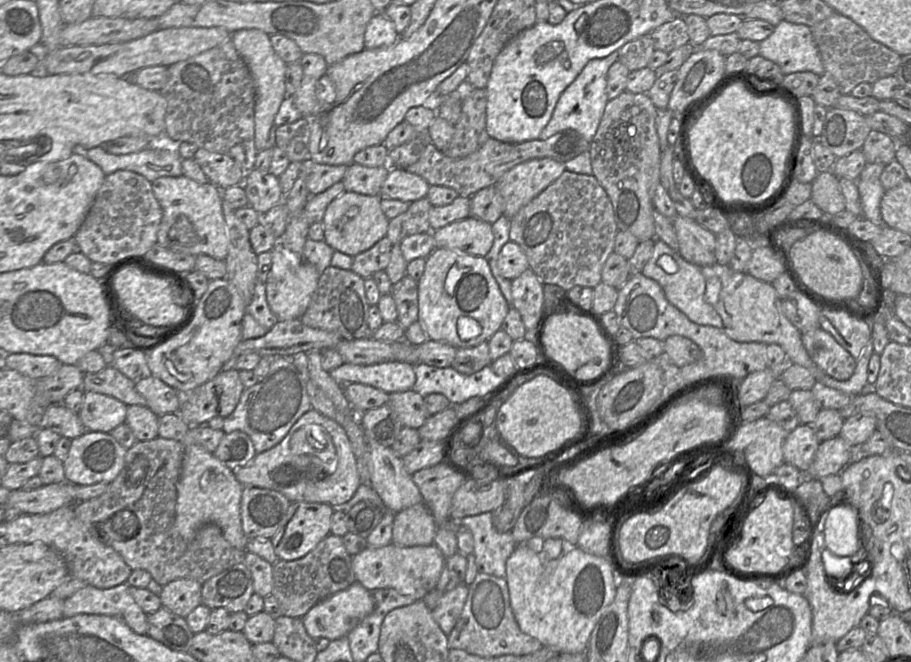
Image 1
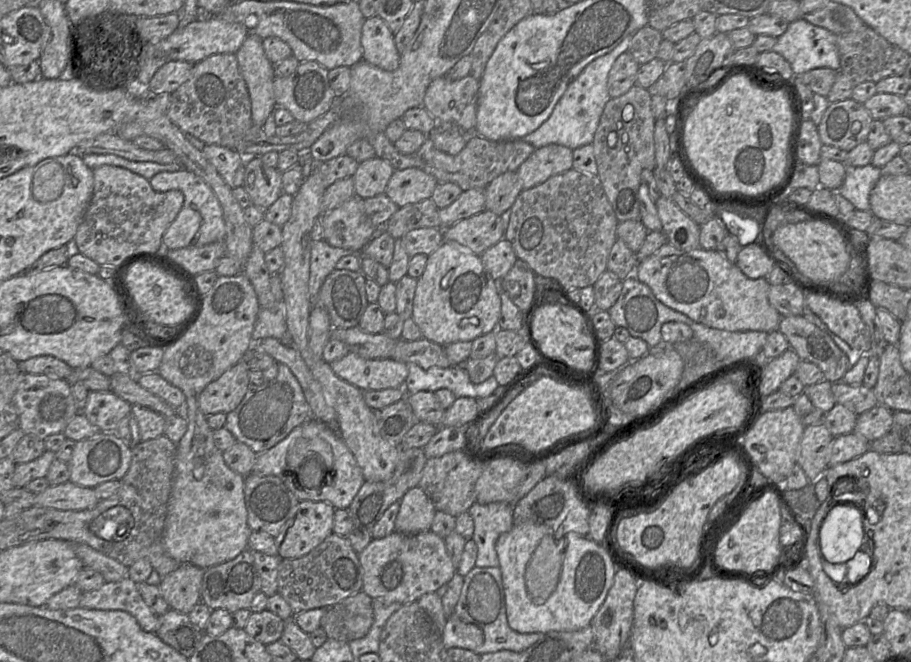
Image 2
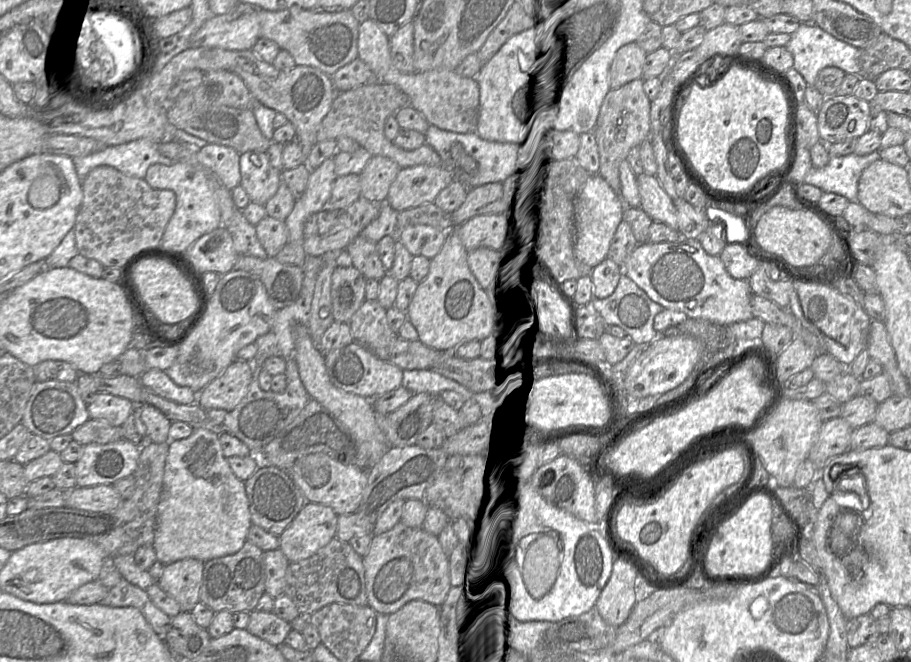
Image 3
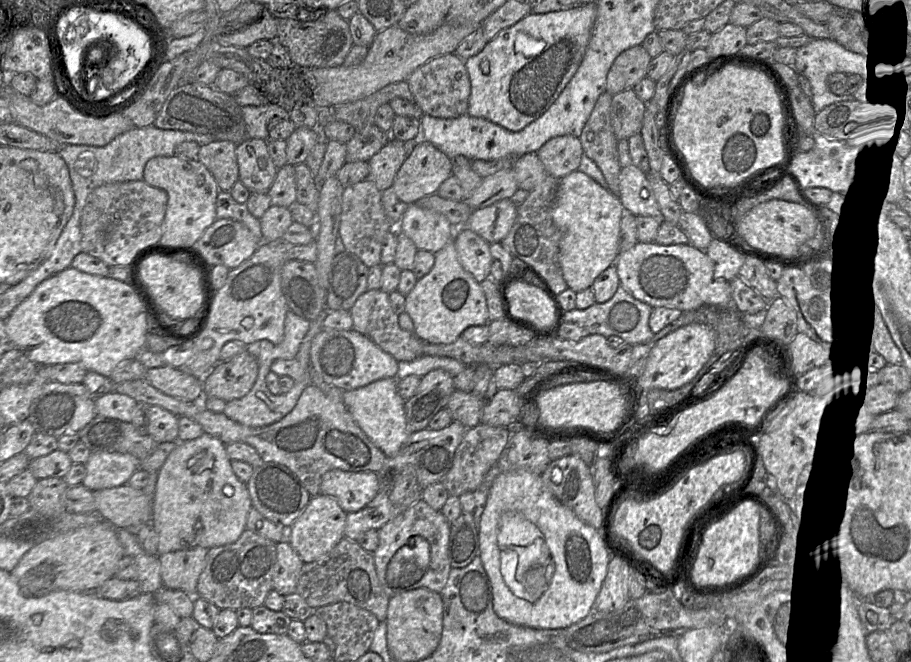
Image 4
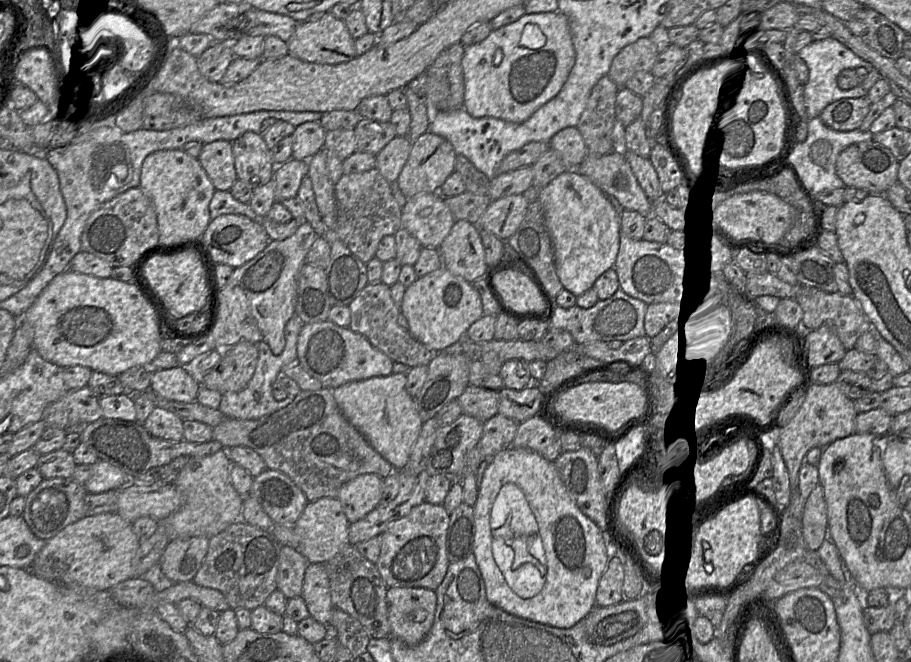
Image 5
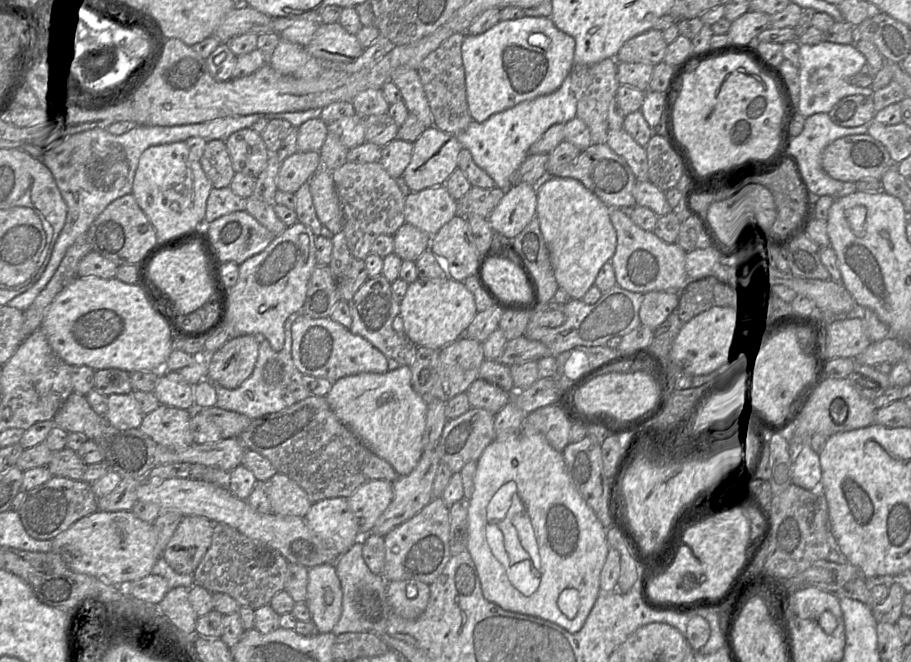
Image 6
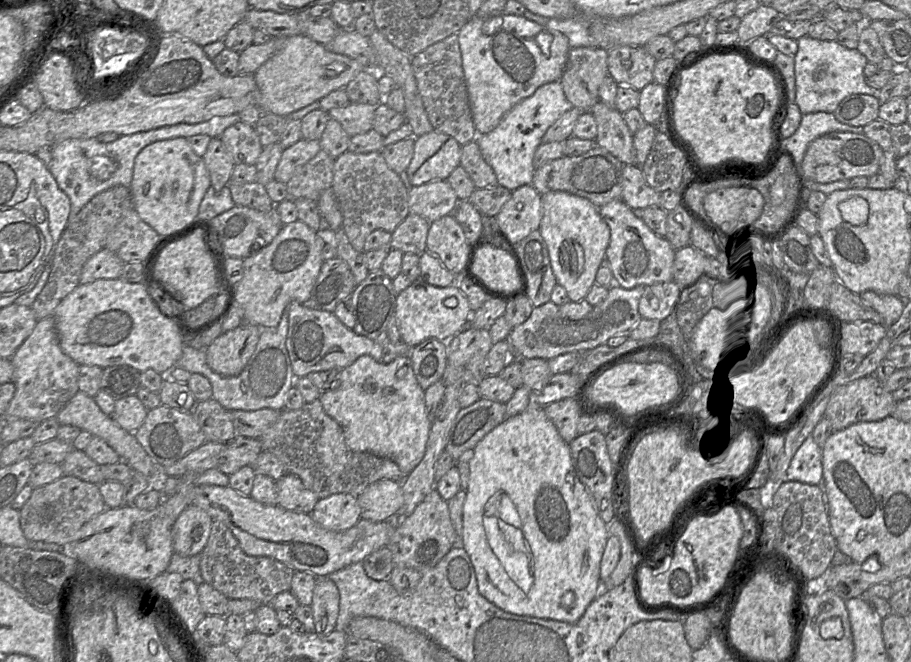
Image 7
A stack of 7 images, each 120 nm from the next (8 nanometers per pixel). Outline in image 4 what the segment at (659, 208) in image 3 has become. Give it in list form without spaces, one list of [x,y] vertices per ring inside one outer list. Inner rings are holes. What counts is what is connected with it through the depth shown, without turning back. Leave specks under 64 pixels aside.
[[[633,164],[621,168],[619,200],[624,210],[635,216],[651,216],[662,219],[662,214],[646,174]]]

